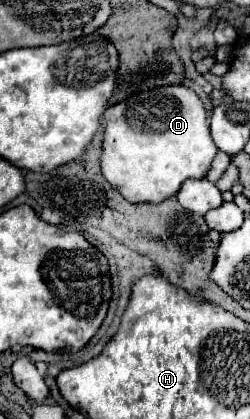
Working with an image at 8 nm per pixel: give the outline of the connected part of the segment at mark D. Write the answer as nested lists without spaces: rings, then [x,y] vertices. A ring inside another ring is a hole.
[[[160,87],[134,95],[104,113],[102,173],[132,203],[162,203],[176,195],[186,179],[204,179],[218,147],[210,137],[200,97],[184,87]]]

